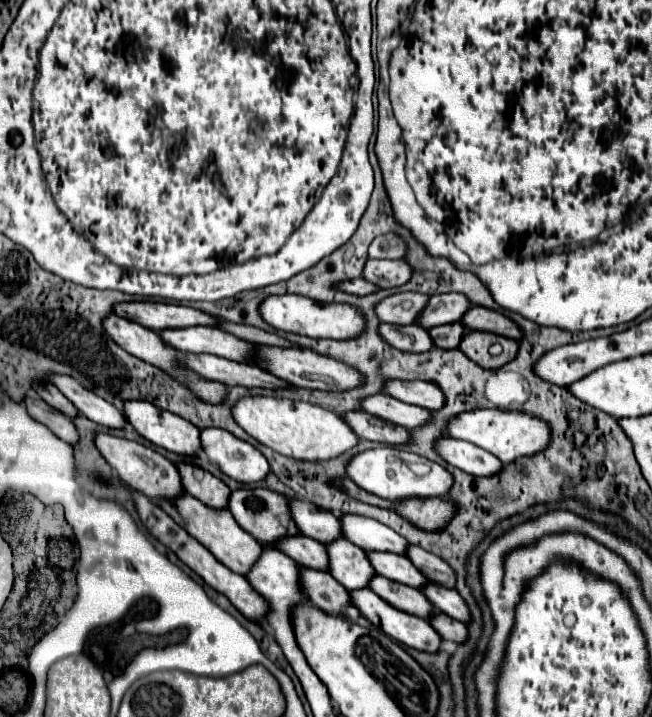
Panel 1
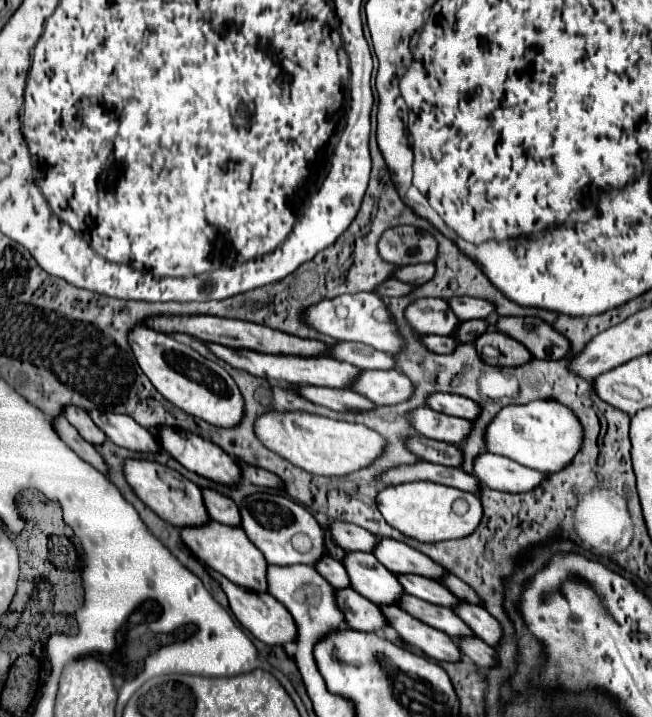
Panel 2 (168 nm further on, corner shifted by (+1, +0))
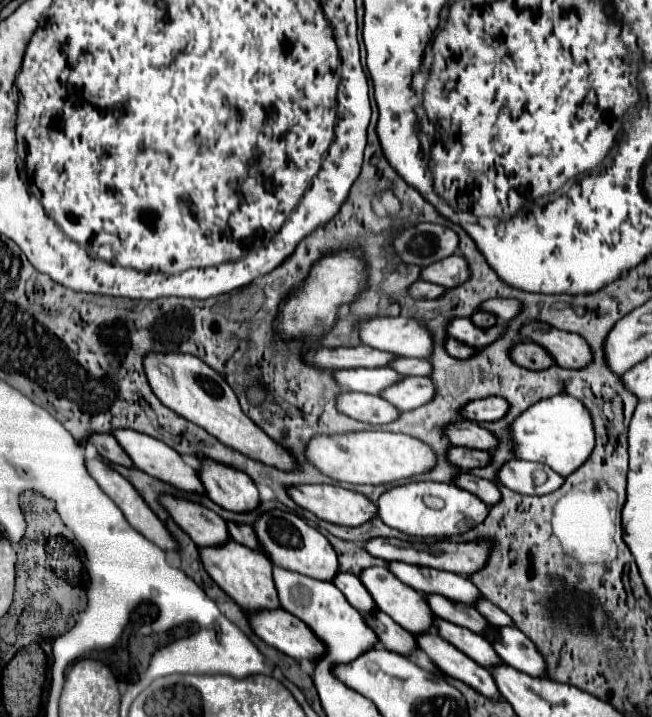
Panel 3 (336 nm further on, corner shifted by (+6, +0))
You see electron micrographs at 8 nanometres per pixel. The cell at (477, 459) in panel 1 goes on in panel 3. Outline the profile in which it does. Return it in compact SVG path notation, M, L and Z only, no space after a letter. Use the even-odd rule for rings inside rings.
M522 459L506 463L498 471L498 479L502 485L522 495L548 495L564 483L564 477L552 471L548 465Z

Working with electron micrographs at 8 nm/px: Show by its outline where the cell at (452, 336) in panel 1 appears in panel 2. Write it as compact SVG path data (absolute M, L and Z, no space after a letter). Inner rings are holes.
M483 319L463 321L461 325L457 325L457 329L453 333L453 339L457 343L473 343L475 337L479 337L485 331L487 331L487 321L483 321Z

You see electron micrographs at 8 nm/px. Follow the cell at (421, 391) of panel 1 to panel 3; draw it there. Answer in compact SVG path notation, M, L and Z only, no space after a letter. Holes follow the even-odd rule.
M486 397L486 399L472 401L462 409L462 413L474 423L482 423L482 421L502 419L508 413L508 409L510 409L510 403L504 397Z

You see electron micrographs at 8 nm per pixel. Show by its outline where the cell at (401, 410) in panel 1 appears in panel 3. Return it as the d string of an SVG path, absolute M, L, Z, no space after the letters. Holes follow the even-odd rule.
M474 421L454 423L446 429L446 435L452 441L452 445L456 445L456 447L460 445L460 447L484 449L484 451L494 451L498 447L498 439L494 437L494 433L490 433L488 429L482 429Z

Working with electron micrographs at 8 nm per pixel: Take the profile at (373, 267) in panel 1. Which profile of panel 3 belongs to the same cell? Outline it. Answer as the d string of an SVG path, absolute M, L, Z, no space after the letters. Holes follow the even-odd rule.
M454 253L442 261L436 261L434 265L428 265L422 271L422 279L442 285L446 289L452 289L470 279L470 269L466 265L466 259L458 253Z

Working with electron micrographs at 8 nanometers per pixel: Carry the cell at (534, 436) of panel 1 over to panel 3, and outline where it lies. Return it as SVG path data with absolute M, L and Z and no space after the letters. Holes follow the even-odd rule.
M568 393L542 399L536 405L532 405L528 411L524 411L512 423L512 439L514 439L516 457L524 461L544 463L562 477L574 473L590 457L596 445L590 411L586 409L586 405L582 405L582 401L570 397Z

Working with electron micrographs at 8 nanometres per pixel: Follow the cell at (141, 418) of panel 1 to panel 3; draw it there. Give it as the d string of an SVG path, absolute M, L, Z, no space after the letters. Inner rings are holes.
M202 459L200 477L208 497L222 509L248 513L260 505L260 495L254 481L242 471L230 469L226 465L216 465L210 459Z

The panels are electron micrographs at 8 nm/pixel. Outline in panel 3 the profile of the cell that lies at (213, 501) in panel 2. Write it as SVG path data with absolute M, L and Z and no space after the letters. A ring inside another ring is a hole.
M228 523L228 531L230 531L230 537L232 537L234 541L238 541L240 545L244 545L244 547L248 547L248 549L254 549L254 551L260 551L260 553L264 553L264 549L262 549L262 545L258 543L258 537L256 537L256 533L254 533L254 529L252 529L252 527L248 527L248 525Z

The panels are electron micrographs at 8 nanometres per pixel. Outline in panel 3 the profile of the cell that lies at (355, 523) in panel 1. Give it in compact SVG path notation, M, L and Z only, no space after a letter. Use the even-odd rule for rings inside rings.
M400 561L390 563L390 571L406 585L416 589L422 595L442 595L450 601L460 601L464 605L472 605L474 601L482 599L482 593L478 587L464 575L438 571L430 567L418 567L408 565Z

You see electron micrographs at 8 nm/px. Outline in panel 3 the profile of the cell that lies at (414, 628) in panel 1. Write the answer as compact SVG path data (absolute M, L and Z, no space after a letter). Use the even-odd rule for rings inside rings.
M438 633L418 635L418 645L444 675L464 681L472 689L478 689L478 693L482 693L484 697L490 697L494 701L502 699L498 687L494 685L492 673L462 651L458 651L454 645L444 641Z

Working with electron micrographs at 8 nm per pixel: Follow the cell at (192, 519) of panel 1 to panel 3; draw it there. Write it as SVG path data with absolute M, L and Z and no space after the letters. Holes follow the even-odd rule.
M228 541L222 547L214 549L200 549L202 563L208 571L208 575L248 613L252 611L264 611L264 609L280 609L280 599L274 587L272 579L272 563L262 555L252 549L246 549L244 545L236 541Z

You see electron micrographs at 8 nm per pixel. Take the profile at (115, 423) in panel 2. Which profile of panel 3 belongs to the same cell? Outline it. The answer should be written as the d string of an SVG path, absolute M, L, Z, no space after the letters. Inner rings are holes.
M118 429L118 431L114 431L114 437L122 445L122 449L130 455L134 465L138 469L142 469L144 473L148 473L150 477L156 477L156 479L160 479L160 481L176 487L178 491L184 491L184 493L198 493L198 495L206 493L204 485L200 481L200 475L196 473L196 469L186 465L184 459L174 449L164 445L162 441L158 441L154 437L148 437L148 435L142 435L142 433L136 433L132 429Z

